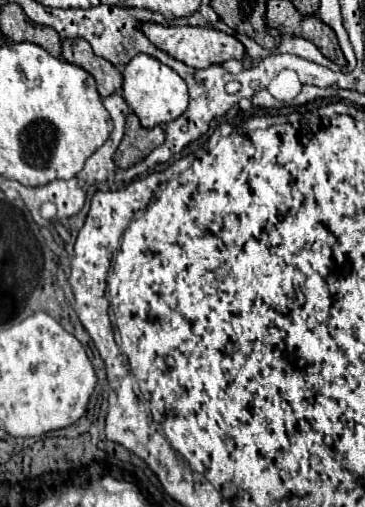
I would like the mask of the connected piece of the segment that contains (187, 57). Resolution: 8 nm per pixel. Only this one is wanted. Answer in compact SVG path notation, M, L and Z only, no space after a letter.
M141 23L141 29L155 47L167 51L177 61L183 61L185 65L195 67L195 69L209 67L209 65L221 65L229 59L237 59L237 61L245 59L243 43L237 37L227 35L223 31L217 31L213 27L169 27L169 25Z

